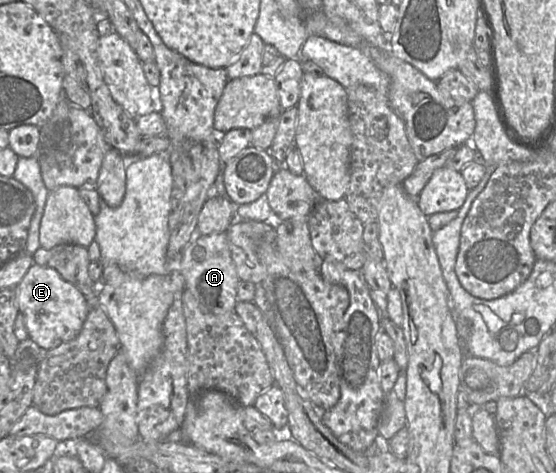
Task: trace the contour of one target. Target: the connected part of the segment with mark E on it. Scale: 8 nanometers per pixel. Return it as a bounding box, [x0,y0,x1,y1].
[17,264,89,351]

